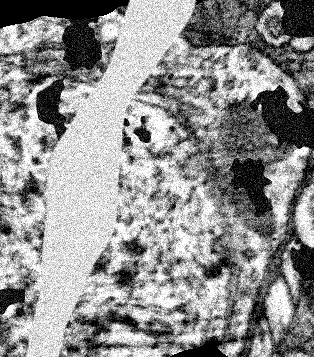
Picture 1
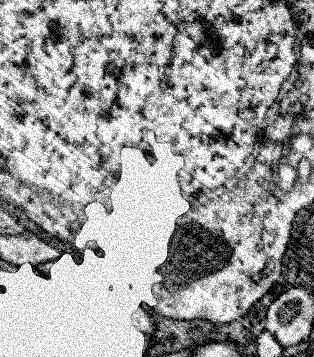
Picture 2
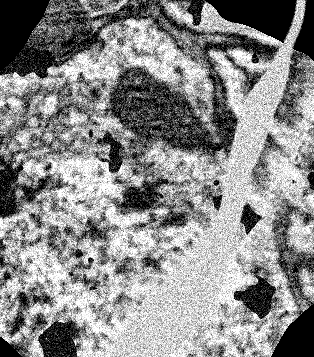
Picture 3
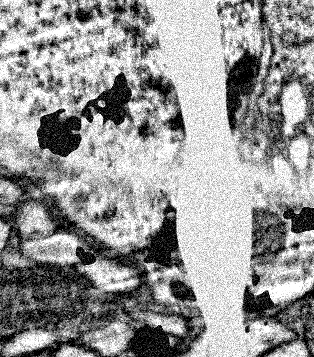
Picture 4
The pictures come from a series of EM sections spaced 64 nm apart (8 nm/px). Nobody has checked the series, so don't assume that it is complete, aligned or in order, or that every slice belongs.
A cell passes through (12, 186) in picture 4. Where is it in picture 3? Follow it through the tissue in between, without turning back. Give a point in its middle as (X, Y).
(313, 286)

